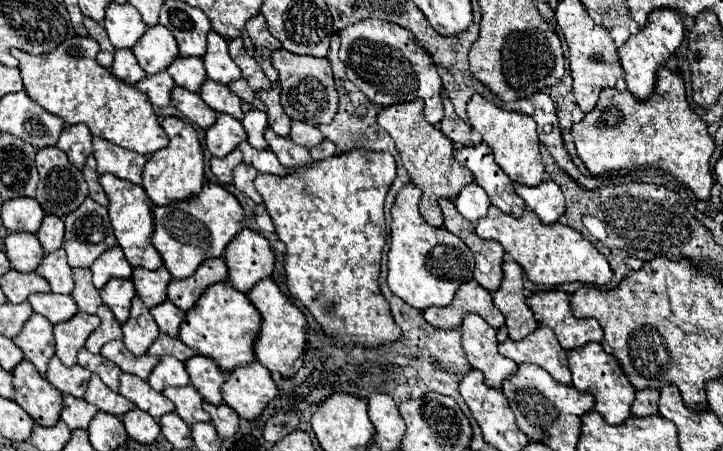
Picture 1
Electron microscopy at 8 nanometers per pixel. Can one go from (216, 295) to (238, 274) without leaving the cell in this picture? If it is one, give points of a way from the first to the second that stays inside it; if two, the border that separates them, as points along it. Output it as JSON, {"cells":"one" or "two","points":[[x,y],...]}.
{"cells":"two","points":[[227,281],[229,282],[229,284],[231,284],[231,286],[233,286],[233,288],[236,288],[239,292],[244,292],[245,294],[247,294]]}

